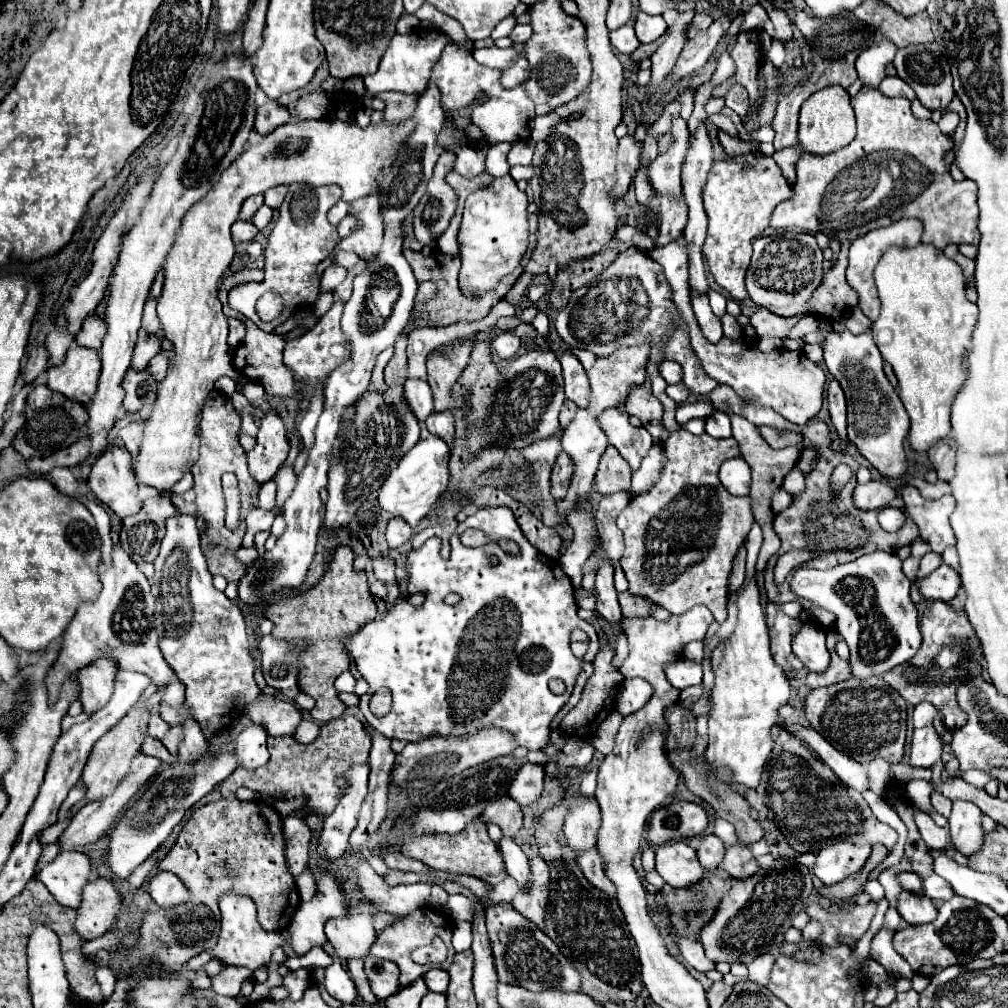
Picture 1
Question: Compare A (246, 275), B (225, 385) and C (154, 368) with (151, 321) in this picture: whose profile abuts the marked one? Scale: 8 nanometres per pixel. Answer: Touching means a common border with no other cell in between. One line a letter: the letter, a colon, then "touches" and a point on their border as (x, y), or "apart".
A: apart
B: apart
C: apart

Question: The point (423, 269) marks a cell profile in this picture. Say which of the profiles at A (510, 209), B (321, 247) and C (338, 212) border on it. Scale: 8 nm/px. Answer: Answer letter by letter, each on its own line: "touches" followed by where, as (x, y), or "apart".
A: touches (484, 291)
B: apart
C: apart

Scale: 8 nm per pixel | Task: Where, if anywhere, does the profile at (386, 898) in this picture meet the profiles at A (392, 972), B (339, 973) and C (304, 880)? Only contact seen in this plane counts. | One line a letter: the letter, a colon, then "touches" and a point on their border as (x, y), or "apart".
A: apart
B: apart
C: apart

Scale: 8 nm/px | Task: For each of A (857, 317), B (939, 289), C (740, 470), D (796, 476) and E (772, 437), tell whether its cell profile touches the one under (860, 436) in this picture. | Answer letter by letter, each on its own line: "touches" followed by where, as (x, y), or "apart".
A: touches (857, 334)
B: touches (906, 411)
C: apart
D: apart
E: apart

